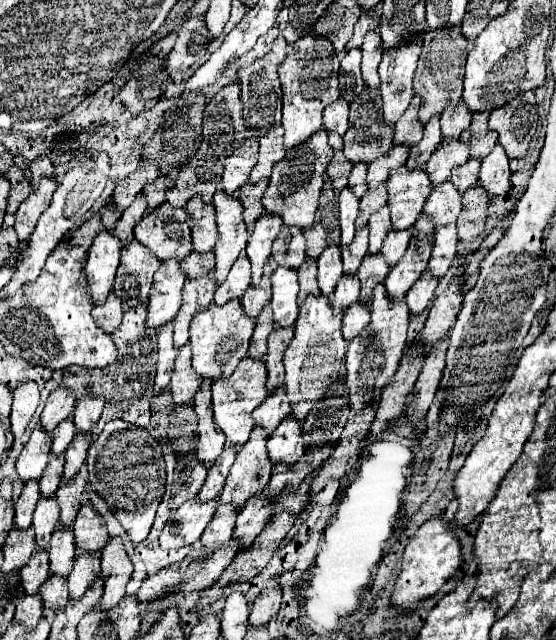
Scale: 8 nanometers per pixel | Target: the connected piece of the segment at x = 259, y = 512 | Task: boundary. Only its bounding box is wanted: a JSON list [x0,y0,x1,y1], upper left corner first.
[233,496,271,548]

